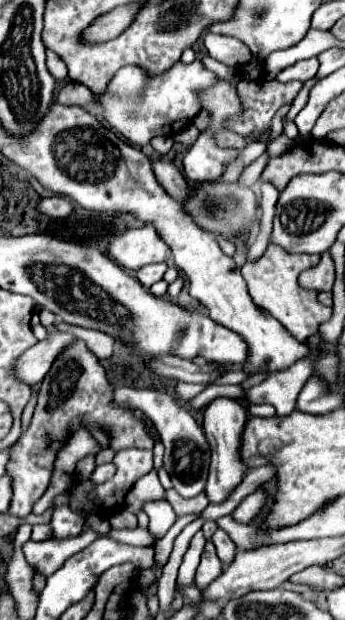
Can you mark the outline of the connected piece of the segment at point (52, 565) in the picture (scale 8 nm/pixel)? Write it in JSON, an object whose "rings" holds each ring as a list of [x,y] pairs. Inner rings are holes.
{"rings":[[[88,530],[82,532],[76,538],[66,538],[66,540],[42,540],[42,542],[34,542],[28,540],[26,544],[22,544],[22,552],[26,556],[26,562],[40,572],[42,576],[50,576],[54,574],[72,554],[80,552],[84,546],[88,546],[90,542],[94,542],[98,538],[98,532]]]}

